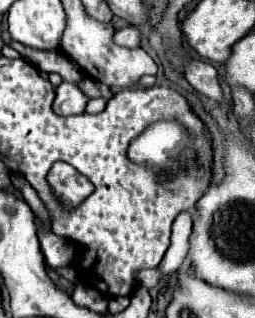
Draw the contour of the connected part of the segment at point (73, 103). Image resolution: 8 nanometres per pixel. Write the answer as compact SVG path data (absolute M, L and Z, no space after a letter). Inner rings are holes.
M64 81L62 85L56 87L56 99L52 103L52 109L56 111L56 115L80 115L84 111L88 103L88 97L80 91L78 83L68 83Z

